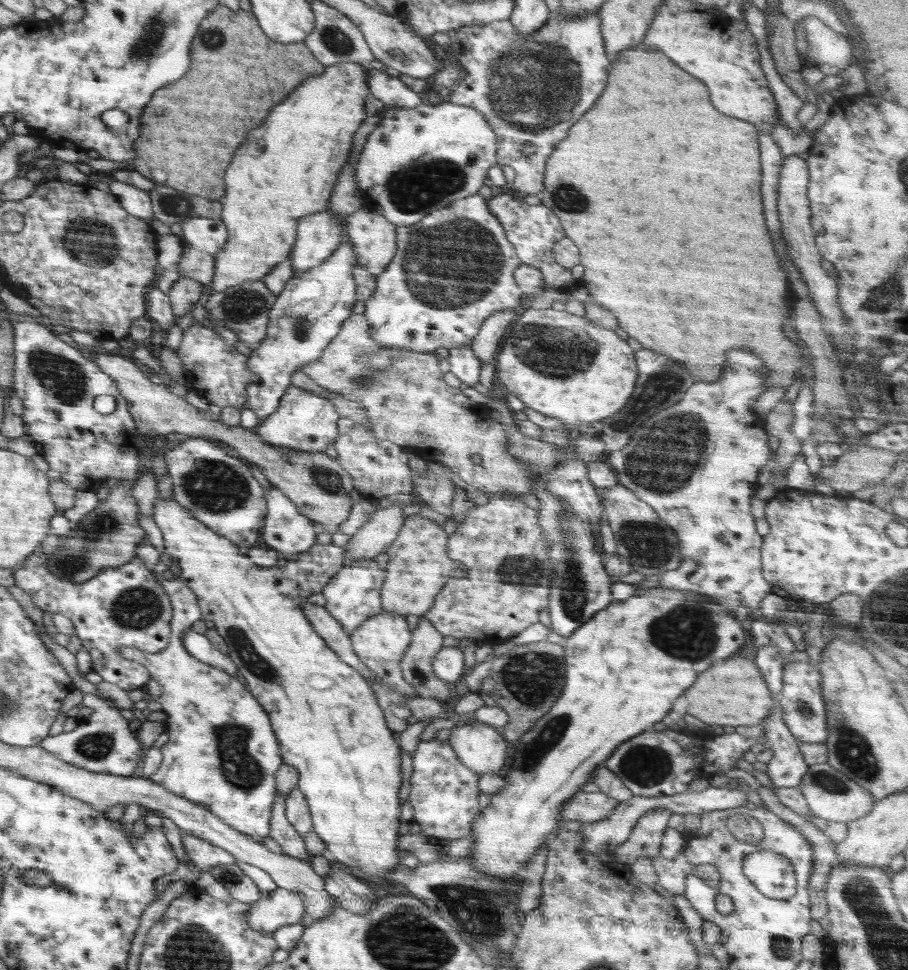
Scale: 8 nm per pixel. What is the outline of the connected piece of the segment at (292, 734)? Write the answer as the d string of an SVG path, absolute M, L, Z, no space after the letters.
M158 492L156 494L156 502L154 502L152 517L154 522L156 522L156 526L162 531L165 552L170 554L171 564L180 566L180 575L178 577L197 596L202 616L201 622L205 620L214 622L214 629L224 639L228 647L227 655L234 661L235 668L237 669L236 678L246 684L252 696L258 700L258 704L261 704L264 712L268 714L274 736L276 736L276 740L279 743L281 762L298 769L300 778L297 787L304 794L304 797L306 797L309 812L311 813L313 831L318 834L320 840L327 846L327 854L335 864L344 866L349 870L356 868L356 870L360 870L360 872L366 873L367 875L376 875L379 877L392 873L394 866L401 864L402 860L399 858L397 848L400 836L401 815L400 796L398 795L402 784L402 772L400 771L402 770L400 767L402 766L402 758L400 757L401 746L399 745L399 741L394 739L392 730L388 728L383 710L377 703L376 693L370 687L370 683L366 682L366 679L359 672L356 672L352 666L340 660L338 654L312 628L310 620L303 616L301 610L302 601L308 599L314 593L321 593L326 584L329 584L330 580L342 569L342 566L344 566L342 559L346 555L344 548L332 543L328 545L317 543L313 547L310 547L310 549L300 552L296 559L288 562L288 566L278 567L278 565L274 564L271 567L264 568L254 564L252 559L246 553L240 552L230 540L210 530L206 524L202 524L200 520L194 518L186 508L182 508L176 502L174 496L165 500L162 498L160 492Z

